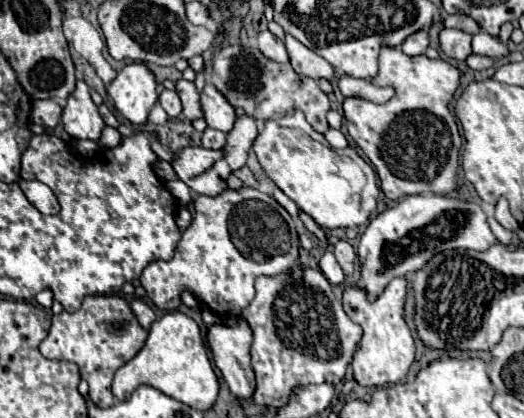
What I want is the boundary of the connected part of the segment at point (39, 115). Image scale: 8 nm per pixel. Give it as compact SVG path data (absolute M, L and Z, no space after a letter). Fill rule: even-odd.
M33 100L31 102L31 122L43 128L55 128L61 120L61 106L53 100Z

